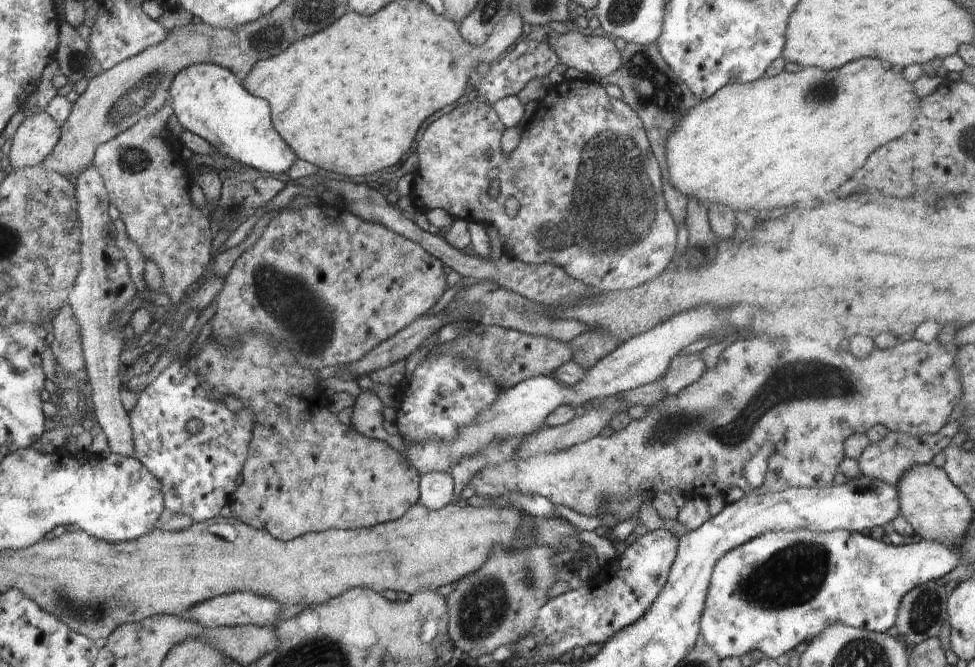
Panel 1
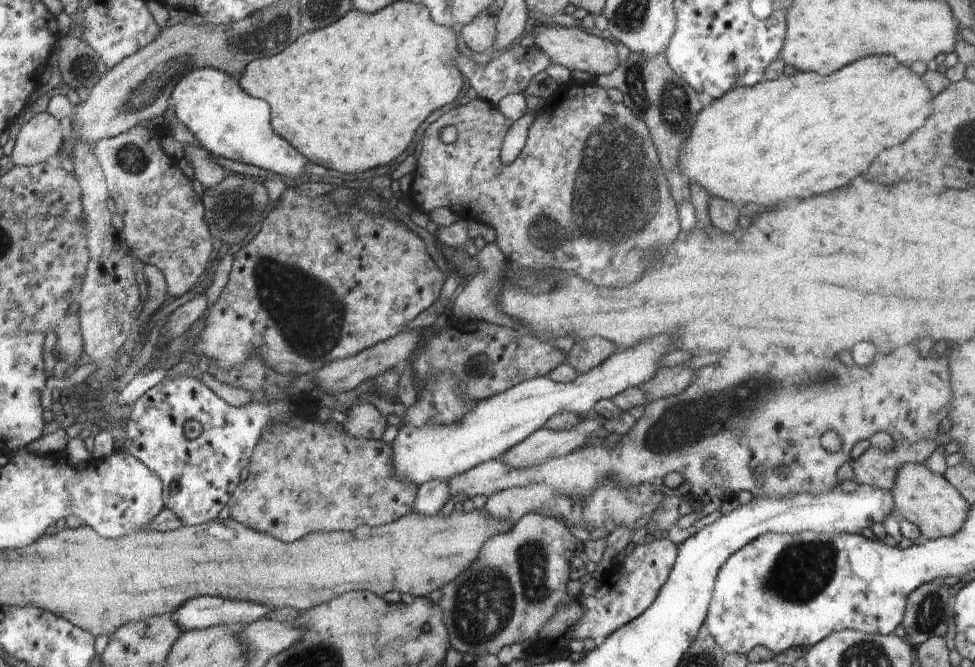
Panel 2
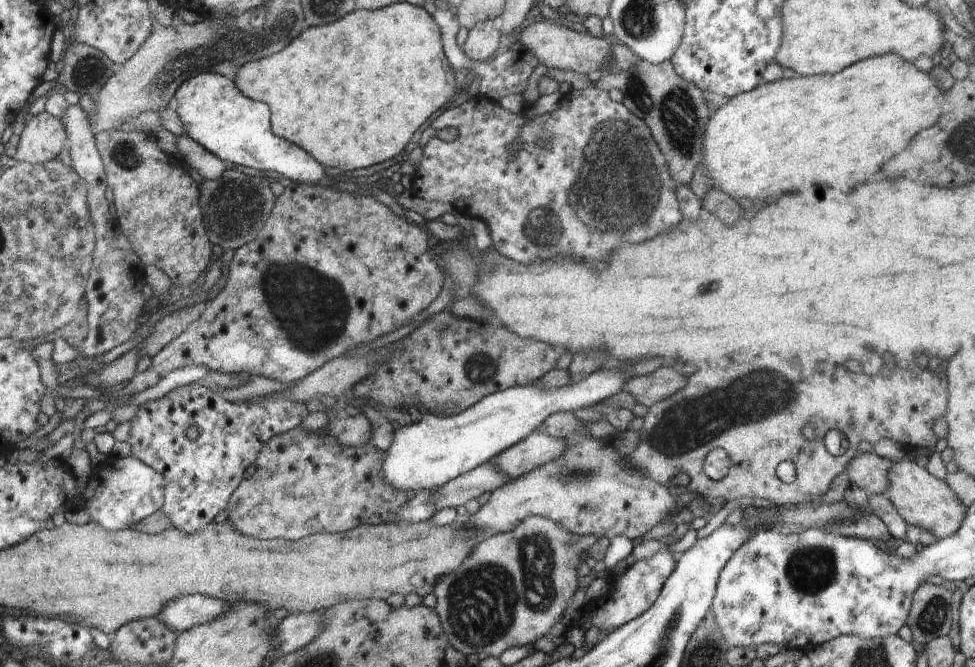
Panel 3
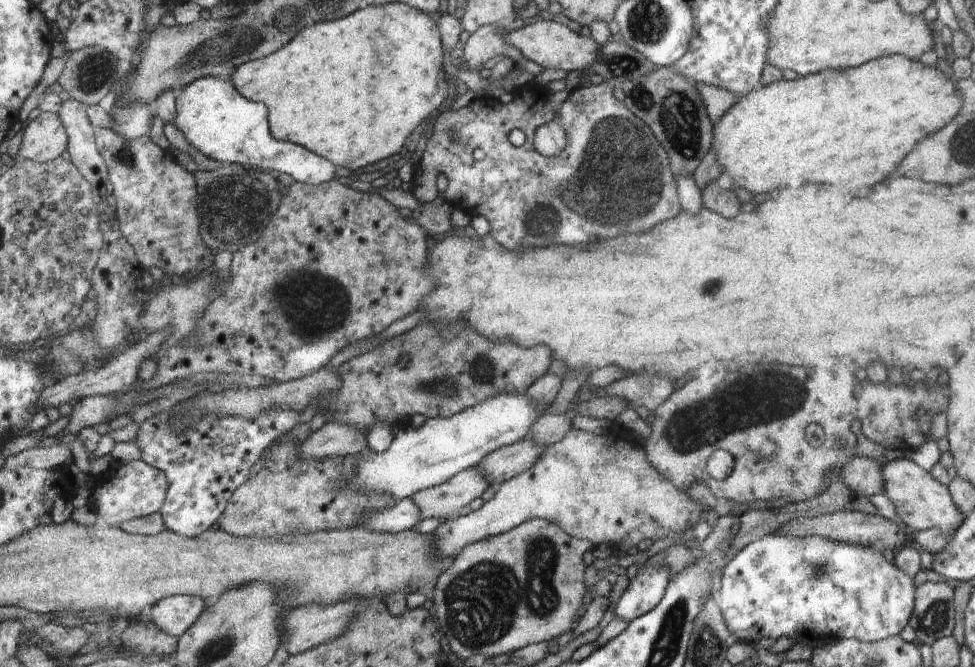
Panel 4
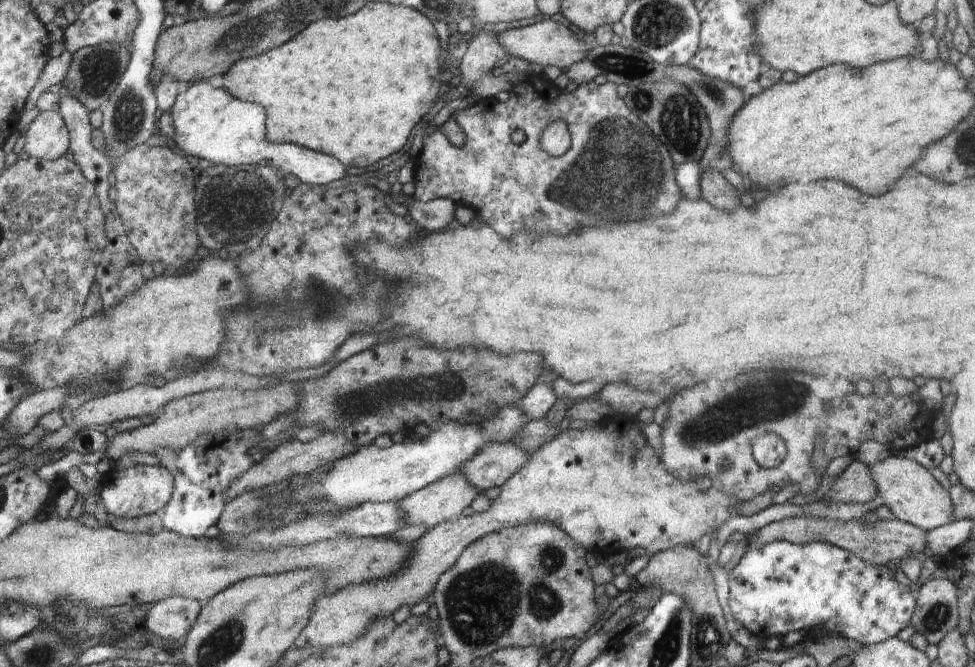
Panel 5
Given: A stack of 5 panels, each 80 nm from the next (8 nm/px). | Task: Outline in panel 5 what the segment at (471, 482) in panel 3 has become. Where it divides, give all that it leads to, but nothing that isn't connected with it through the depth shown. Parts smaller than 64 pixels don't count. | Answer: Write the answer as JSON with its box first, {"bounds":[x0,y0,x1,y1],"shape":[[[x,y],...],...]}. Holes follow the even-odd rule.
{"bounds":[396,471,480,528],"shape":[[[460,471],[449,474],[446,477],[439,478],[438,481],[431,485],[425,486],[423,489],[417,490],[414,494],[403,498],[396,504],[403,511],[403,522],[406,526],[422,524],[426,528],[434,528],[436,525],[442,525],[445,522],[453,521],[462,514],[462,510],[466,510],[472,501],[477,498],[480,490],[467,481],[465,475]]]}

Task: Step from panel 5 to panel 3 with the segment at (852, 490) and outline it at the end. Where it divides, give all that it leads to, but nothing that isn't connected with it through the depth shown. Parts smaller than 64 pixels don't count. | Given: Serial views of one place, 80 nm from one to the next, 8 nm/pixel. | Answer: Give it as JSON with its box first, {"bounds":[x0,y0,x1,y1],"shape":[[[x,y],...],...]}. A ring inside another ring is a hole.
{"bounds":[847,452,892,496],"shape":[[[875,452],[859,453],[847,466],[847,473],[852,485],[856,485],[872,496],[885,495],[890,488],[890,479],[887,477],[892,463]]]}

